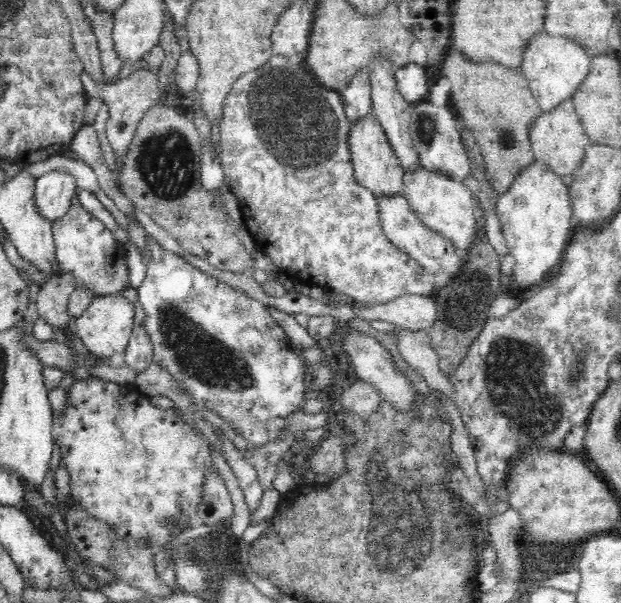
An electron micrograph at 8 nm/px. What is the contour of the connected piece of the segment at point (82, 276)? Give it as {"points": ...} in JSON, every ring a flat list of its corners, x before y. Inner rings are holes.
{"points":[[82,203,71,206,64,216,52,221,55,266,58,274,69,274,75,278,75,289,85,289,96,297,116,295,130,286,130,268,126,248,114,237,112,230,88,212]]}

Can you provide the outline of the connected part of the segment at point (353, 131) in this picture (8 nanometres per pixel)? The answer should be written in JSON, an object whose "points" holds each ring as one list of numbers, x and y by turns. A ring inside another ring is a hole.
{"points":[[374,112,366,113,357,121,348,131,348,150,358,184,364,185,372,191,376,198,394,193,402,195,401,180,403,179,404,167,402,167,400,157,392,149,388,133,380,123,378,115]]}

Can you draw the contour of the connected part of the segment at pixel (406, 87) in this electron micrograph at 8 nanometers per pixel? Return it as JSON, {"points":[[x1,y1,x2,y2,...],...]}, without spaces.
{"points":[[410,62,396,69,395,77,400,93,409,103,415,105,428,99,431,81,426,67]]}

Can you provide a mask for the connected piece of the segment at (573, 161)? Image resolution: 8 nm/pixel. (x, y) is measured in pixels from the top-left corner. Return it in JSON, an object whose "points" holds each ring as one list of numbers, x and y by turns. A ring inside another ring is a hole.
{"points":[[573,99,564,100,555,110,543,112,530,128,530,140,536,161,544,163,554,174,567,181,582,166,584,152,592,145,576,114]]}

